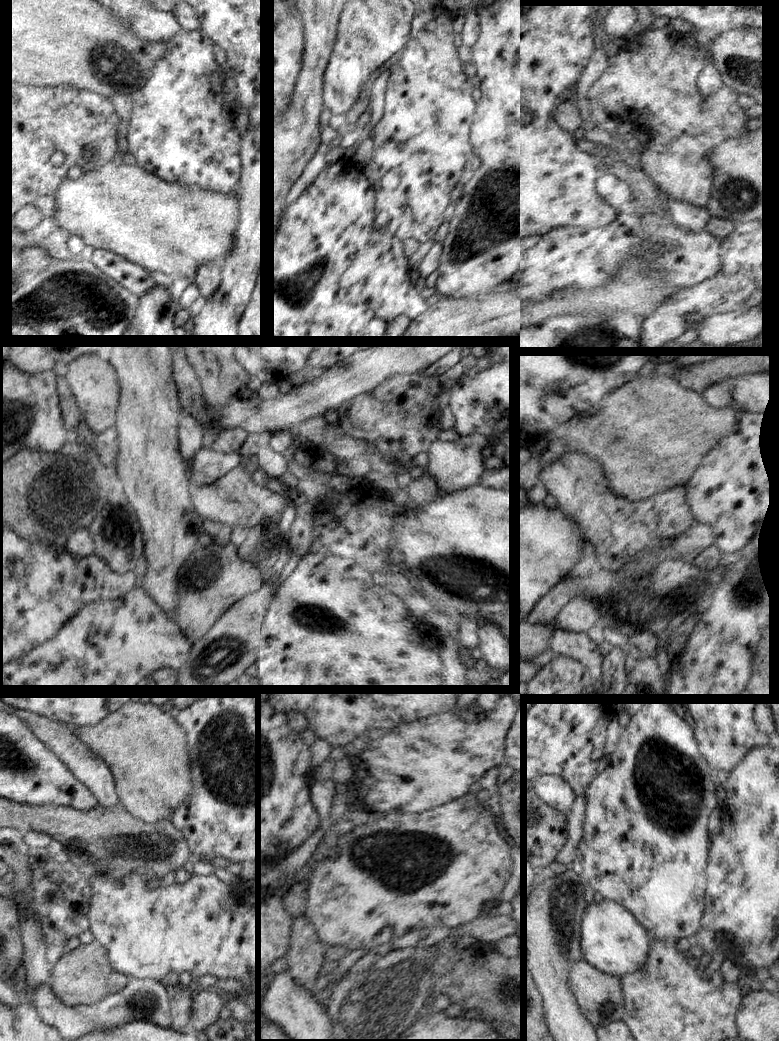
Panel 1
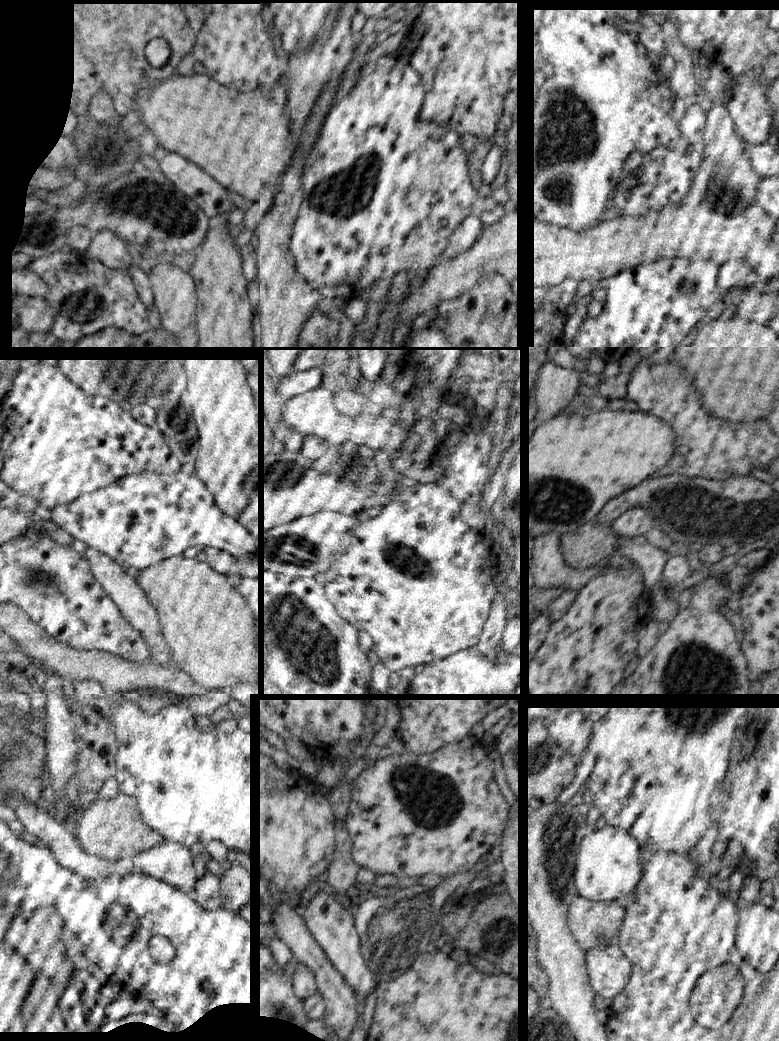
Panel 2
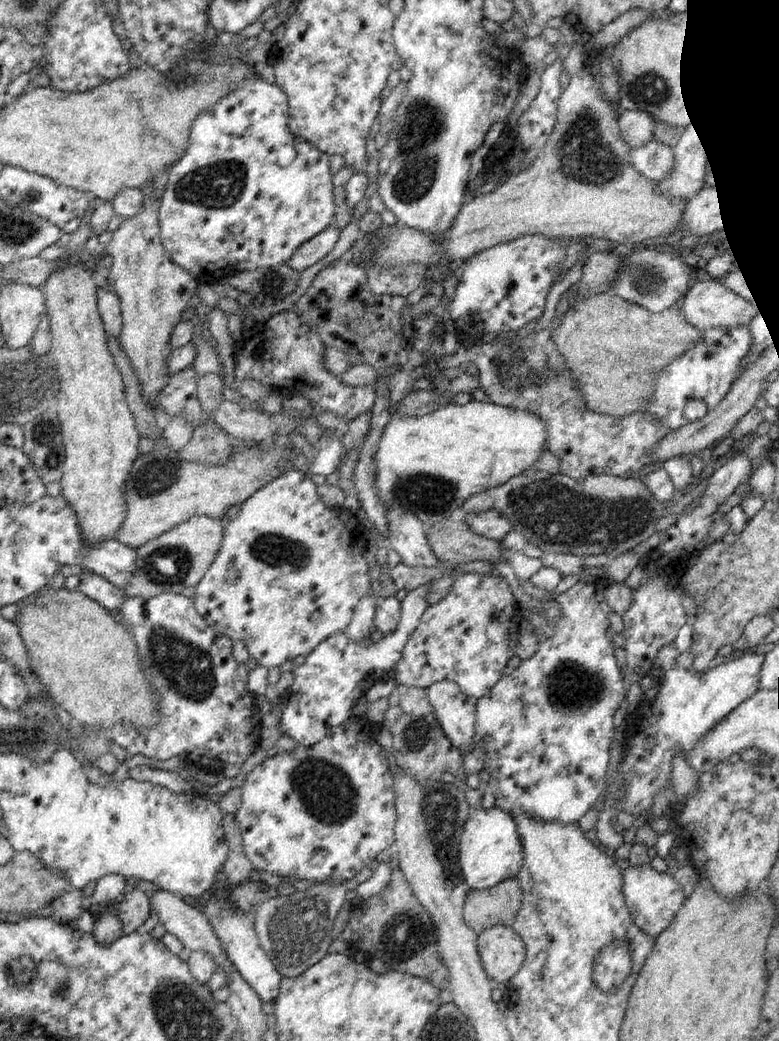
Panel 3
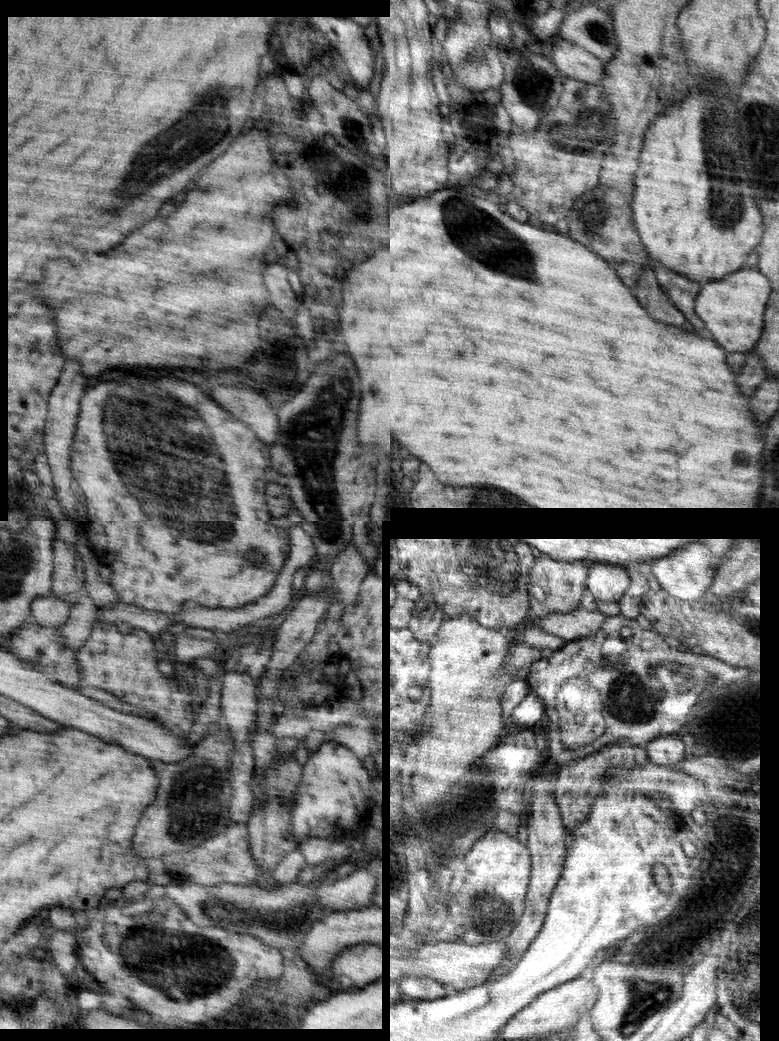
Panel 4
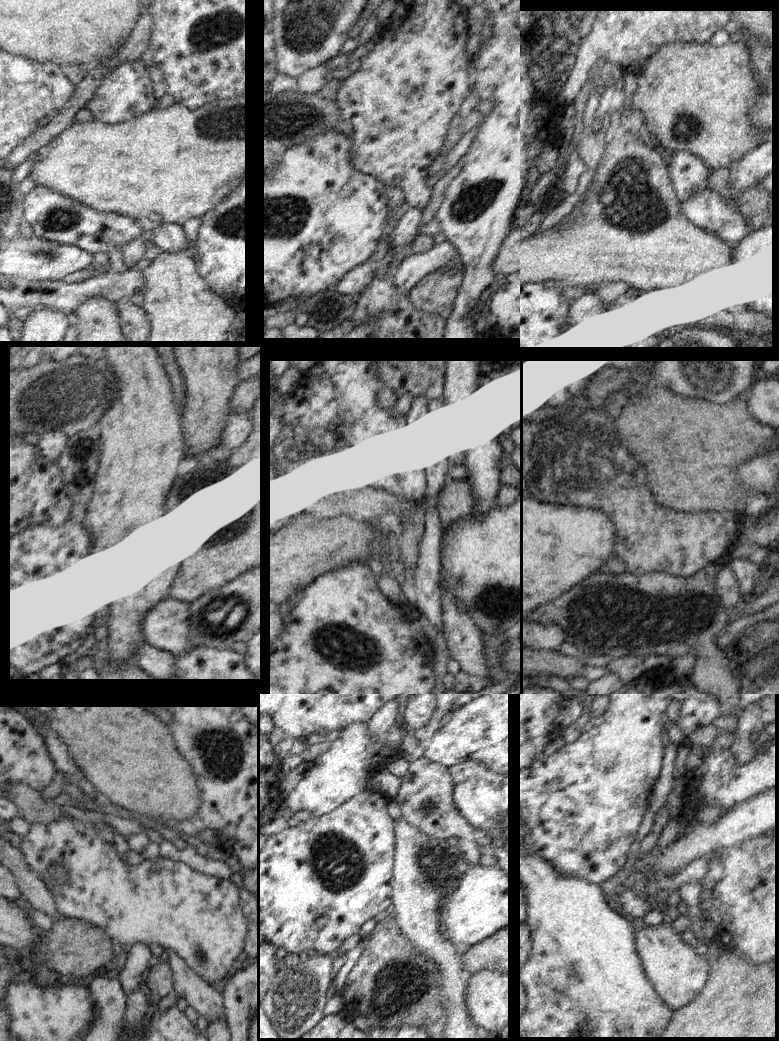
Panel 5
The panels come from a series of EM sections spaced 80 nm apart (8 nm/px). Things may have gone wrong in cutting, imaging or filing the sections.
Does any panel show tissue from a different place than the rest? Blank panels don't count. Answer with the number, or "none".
4

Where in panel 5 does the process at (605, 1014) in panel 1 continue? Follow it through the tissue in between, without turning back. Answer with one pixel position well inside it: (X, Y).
(499, 953)

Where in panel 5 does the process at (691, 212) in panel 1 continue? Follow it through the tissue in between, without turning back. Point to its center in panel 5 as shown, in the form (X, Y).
(687, 176)

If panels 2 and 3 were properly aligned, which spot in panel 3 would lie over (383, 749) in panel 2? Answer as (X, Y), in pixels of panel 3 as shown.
(268, 747)

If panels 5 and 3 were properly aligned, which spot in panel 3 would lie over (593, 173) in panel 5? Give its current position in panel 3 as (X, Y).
(549, 129)

